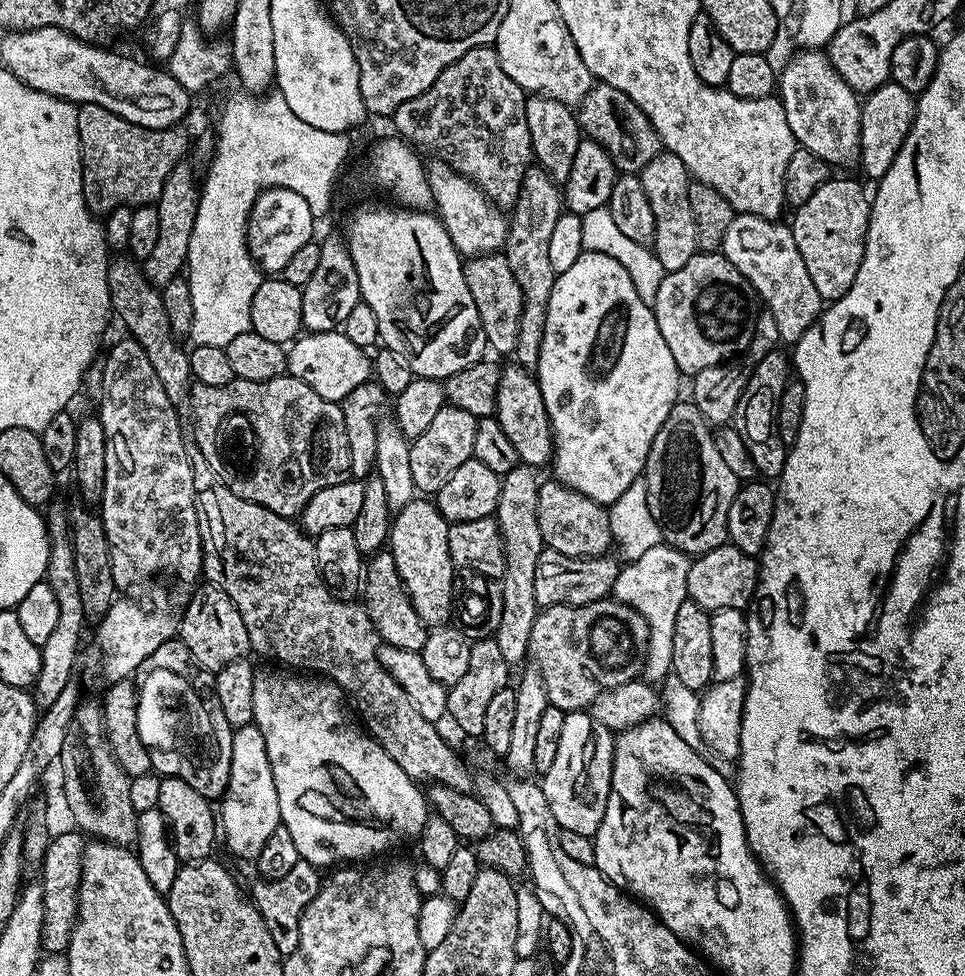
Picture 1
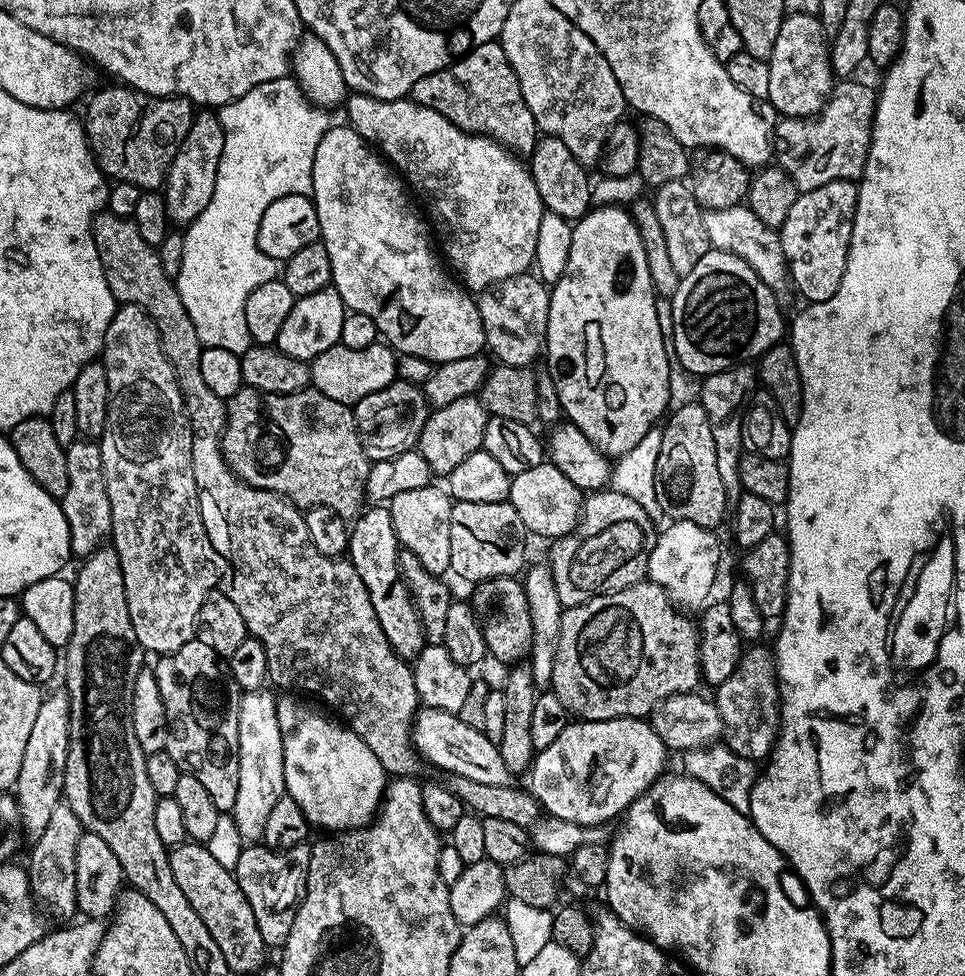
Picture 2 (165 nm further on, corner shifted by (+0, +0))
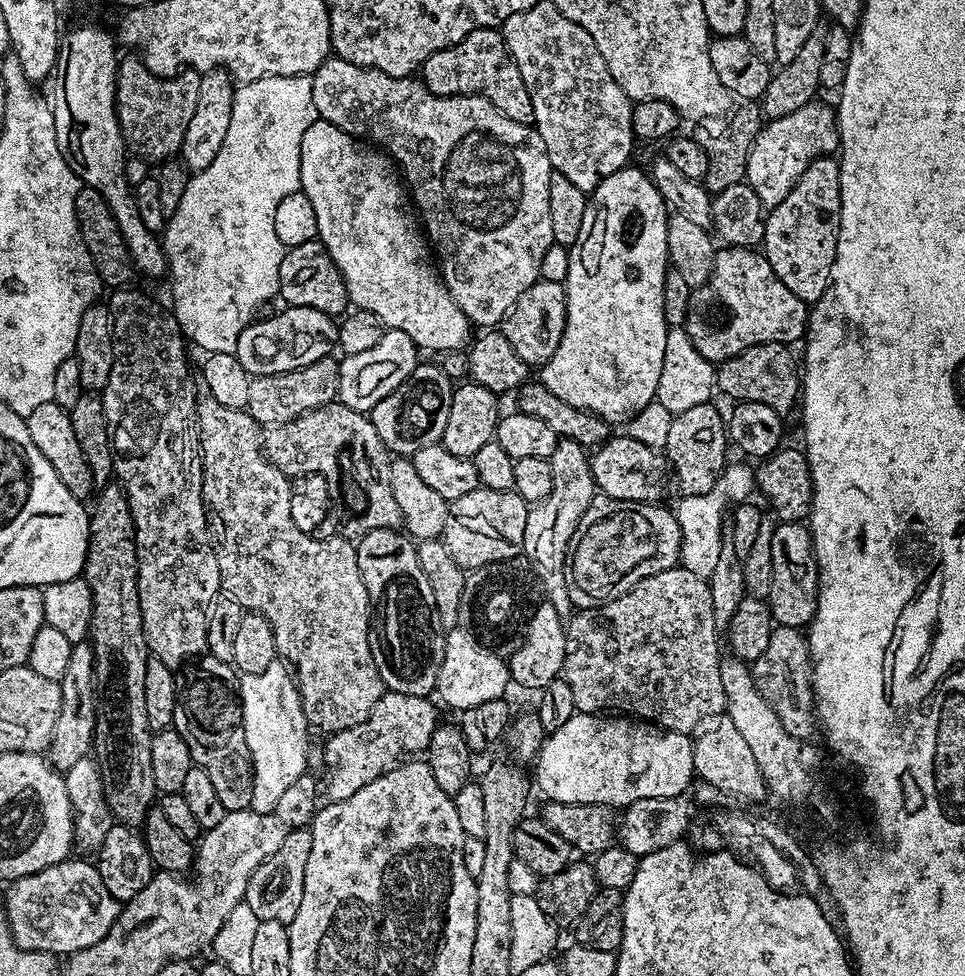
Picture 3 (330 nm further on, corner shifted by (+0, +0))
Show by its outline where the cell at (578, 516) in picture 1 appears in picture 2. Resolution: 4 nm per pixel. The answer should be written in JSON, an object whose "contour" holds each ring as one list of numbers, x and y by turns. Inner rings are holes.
{"contour":[[545,462,538,466,530,466,530,470,522,470,522,474,512,477,510,494,507,503,518,510,518,518,522,518,525,529,536,536,549,536,555,542,560,537,570,534,576,529,582,511,582,493,558,466]]}

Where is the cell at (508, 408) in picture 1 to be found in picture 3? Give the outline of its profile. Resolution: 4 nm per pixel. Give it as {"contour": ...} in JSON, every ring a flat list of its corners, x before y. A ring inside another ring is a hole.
{"contour":[[627,434,609,435,608,439,591,453,593,482,603,495,615,500,655,504,663,501,670,484,670,465,663,451,643,445]]}

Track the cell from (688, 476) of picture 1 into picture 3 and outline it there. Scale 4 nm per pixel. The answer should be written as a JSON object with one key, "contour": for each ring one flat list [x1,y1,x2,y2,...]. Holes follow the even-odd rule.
{"contour":[[709,402,702,406,693,406,685,412,673,415,666,455,669,465,674,469,674,480,680,483,684,496,697,496,709,492,720,473,726,467,724,455,730,449,730,441,726,435,726,420]]}

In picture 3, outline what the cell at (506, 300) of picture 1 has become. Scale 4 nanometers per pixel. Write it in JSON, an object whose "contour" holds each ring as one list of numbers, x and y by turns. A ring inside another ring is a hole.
{"contour":[[543,279,537,280,518,298,516,305,504,318,502,331,522,362,529,366,543,366,554,354,554,350,558,350,558,342,562,342,566,326,567,301,568,294,563,283]]}

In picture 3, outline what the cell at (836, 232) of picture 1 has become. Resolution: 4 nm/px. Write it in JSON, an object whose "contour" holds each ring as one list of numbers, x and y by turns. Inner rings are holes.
{"contour":[[831,155,813,161,764,222,762,251,786,290,805,302,822,298,832,279,840,229,840,162]]}

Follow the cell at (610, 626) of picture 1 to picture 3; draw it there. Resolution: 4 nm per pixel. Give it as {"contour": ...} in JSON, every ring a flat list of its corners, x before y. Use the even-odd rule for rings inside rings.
{"contour":[[667,568,650,578,642,578,626,594,618,598,601,603,599,606,589,606,577,611,567,621,566,631,566,658,564,659,564,671,562,679,570,686,570,694,574,694,574,706,580,714,604,714,611,710,616,714,627,714,632,718,639,718,649,724,667,728,669,732,682,732,692,734,701,727,707,716,716,716,725,711,724,691,722,690,722,674,720,673,720,662,722,651,722,636,718,633,718,625,714,622,714,605,710,599,710,586,707,579,698,574,690,574,690,570,681,568]]}

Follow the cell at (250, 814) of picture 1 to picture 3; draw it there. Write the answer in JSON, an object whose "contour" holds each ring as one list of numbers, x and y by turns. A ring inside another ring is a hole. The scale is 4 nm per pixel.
{"contour":[[277,662,262,674,244,676,238,684,240,715,246,746,252,755,252,806,258,814,275,813,282,793,309,771,310,725,300,697,300,687,289,665]]}

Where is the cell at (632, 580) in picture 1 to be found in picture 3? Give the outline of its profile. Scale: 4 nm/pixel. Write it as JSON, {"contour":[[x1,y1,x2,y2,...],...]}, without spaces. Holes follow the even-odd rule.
{"contour":[[729,463,709,492,697,496,684,496,681,504,675,505,676,521,680,527,678,564,679,567,690,570,690,574,698,574,705,578,714,574,718,558,722,554,722,542,726,535,726,517,734,502,747,501,751,497,748,495,756,488,756,473,753,465,748,464]]}

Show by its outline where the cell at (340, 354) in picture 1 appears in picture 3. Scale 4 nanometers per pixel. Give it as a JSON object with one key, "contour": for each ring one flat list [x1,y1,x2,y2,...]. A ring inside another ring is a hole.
{"contour":[[388,328,385,331,382,342,363,354,344,356,339,361,340,365,340,390,339,403,344,404,350,410,371,413,372,407,386,394,390,394,409,376,418,363,418,349,416,343,410,338,410,334,402,334,402,330]]}

